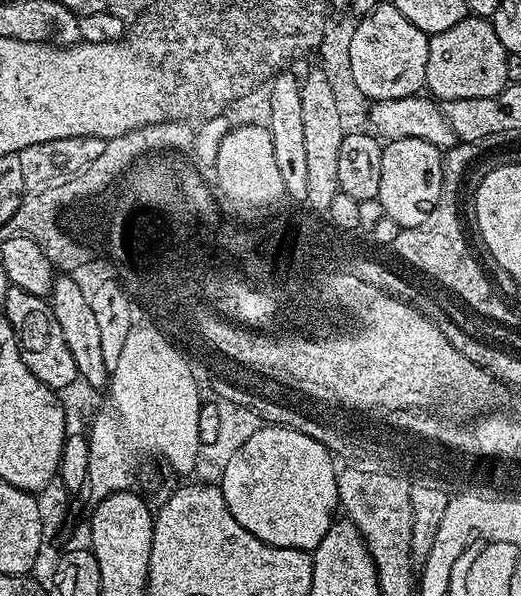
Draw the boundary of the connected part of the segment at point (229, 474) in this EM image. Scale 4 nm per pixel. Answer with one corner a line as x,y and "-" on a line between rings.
272,424
263,429
262,438
263,436
264,448
245,446
231,455
218,481
220,493
226,498
226,506
230,506
230,514
234,514
241,526
250,530
250,534
254,534
262,542
279,548
314,550
322,542
326,530
334,523
332,511
337,511
338,508
335,493
337,461
323,443
296,428

